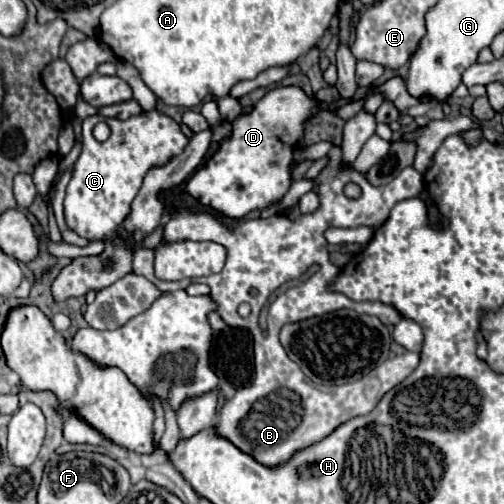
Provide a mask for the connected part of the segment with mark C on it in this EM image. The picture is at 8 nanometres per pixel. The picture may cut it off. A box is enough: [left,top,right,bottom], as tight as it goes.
[65,111,189,241]

